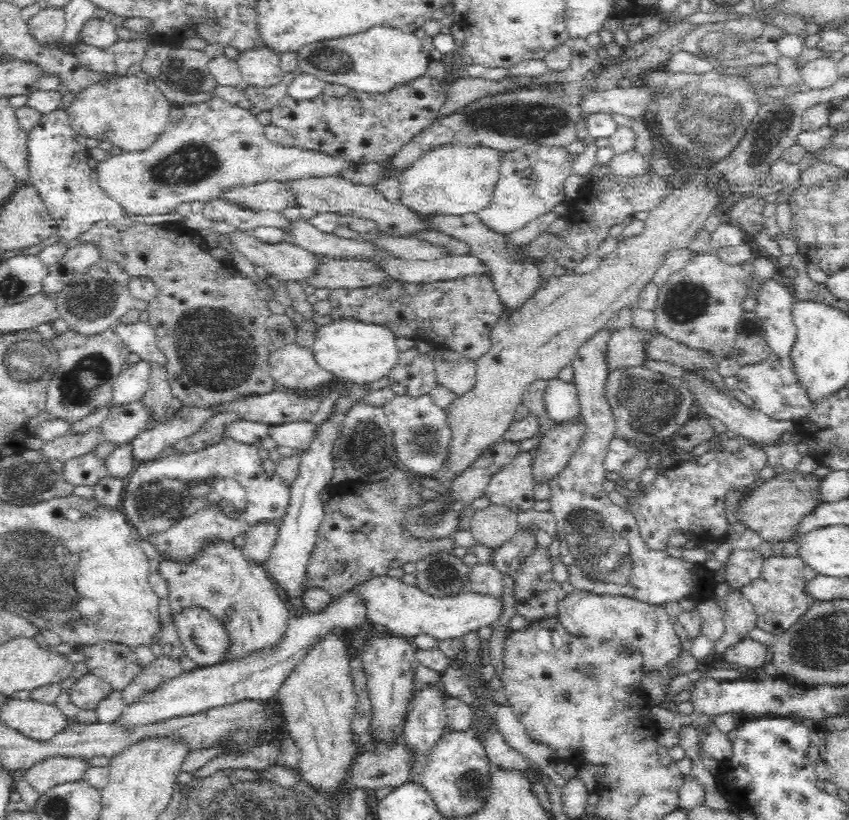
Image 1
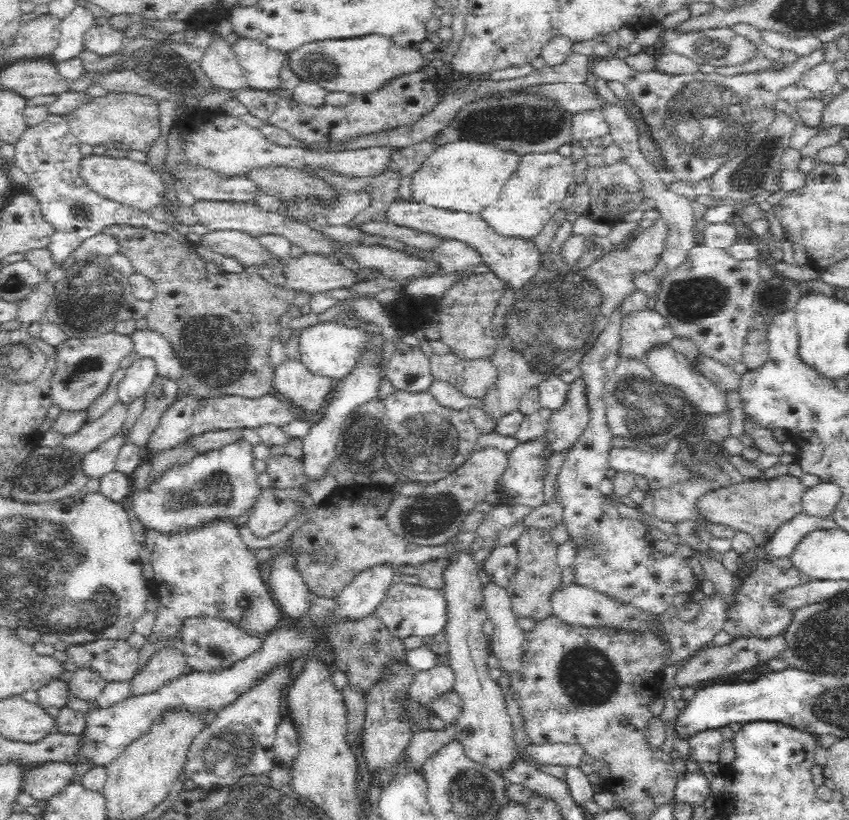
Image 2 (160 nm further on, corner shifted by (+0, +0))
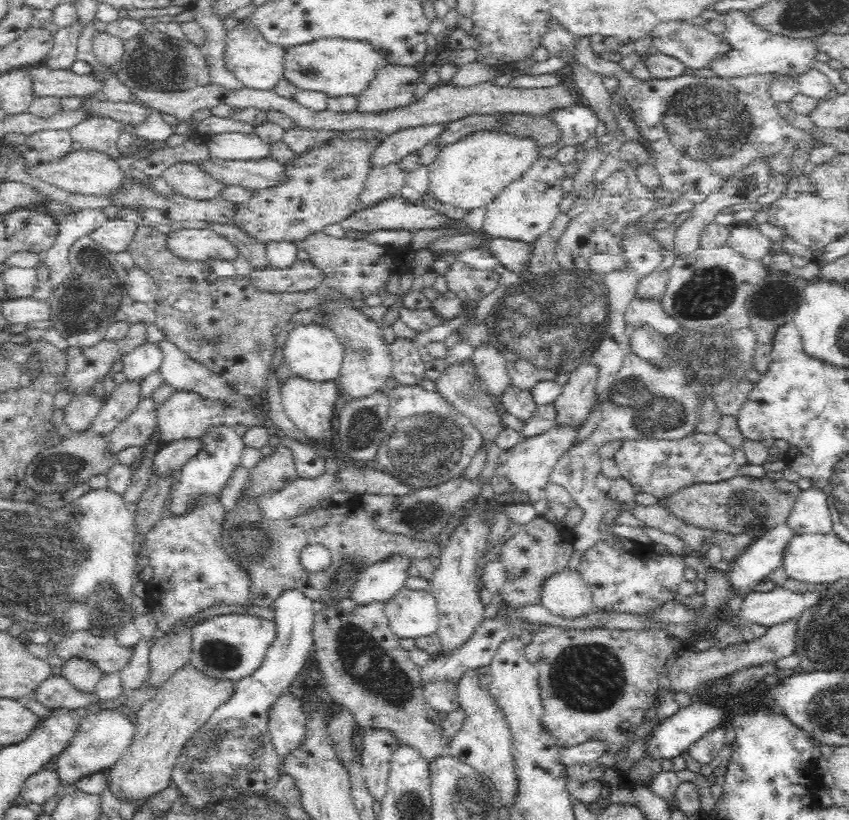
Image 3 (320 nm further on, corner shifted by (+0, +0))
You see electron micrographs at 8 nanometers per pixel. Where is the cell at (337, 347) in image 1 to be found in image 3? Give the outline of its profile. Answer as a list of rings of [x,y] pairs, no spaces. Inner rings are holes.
[[[298,322],[294,329],[289,331],[289,337],[285,346],[279,351],[279,357],[285,359],[288,368],[294,375],[318,382],[336,382],[342,370],[344,352],[346,352],[344,343],[338,339],[338,333],[332,331],[332,328],[322,327],[316,323]]]

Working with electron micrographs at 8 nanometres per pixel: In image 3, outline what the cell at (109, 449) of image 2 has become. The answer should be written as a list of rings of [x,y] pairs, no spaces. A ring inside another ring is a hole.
[[[151,398],[142,399],[138,408],[112,432],[104,436],[104,455],[114,457],[128,446],[140,446],[152,432],[156,434],[157,405]]]

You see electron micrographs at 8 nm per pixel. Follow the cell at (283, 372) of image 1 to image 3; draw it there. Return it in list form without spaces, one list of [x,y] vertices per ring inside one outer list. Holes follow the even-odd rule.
[[[291,374],[282,382],[280,389],[284,411],[298,431],[313,441],[323,439],[325,442],[334,442],[331,419],[337,411],[340,399],[338,384],[335,381],[318,382]]]

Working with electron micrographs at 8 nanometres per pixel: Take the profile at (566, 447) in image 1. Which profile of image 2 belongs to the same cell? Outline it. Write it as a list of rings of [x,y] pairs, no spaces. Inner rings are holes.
[[[578,377],[571,386],[568,402],[558,412],[551,412],[550,426],[545,432],[545,450],[549,456],[570,450],[589,423],[589,407],[582,379]]]

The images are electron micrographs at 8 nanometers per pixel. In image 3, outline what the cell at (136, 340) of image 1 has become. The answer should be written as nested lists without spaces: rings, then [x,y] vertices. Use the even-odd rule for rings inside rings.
[[[163,339],[151,344],[162,354],[162,363],[158,370],[160,376],[165,384],[172,386],[176,391],[194,392],[202,395],[207,401],[210,399],[238,401],[238,403],[251,401],[231,392],[218,375],[212,375],[206,368],[200,367],[173,342]]]

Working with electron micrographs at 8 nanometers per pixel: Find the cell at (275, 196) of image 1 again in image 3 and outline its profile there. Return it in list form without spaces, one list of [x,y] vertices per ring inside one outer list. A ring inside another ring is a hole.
[[[192,161],[170,165],[162,176],[176,193],[197,201],[220,199],[228,186]]]

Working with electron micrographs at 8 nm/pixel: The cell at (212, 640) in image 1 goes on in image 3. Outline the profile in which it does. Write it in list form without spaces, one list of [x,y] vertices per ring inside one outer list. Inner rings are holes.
[[[222,614],[192,625],[189,632],[189,665],[208,678],[232,681],[235,684],[250,676],[262,664],[275,637],[275,622],[246,614]]]

